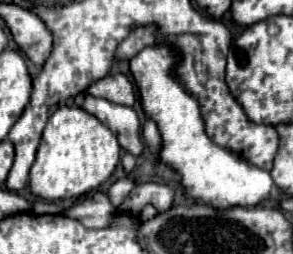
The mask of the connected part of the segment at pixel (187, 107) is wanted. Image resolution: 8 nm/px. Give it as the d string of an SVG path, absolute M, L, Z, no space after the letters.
M168 45L146 47L130 61L130 71L142 95L142 107L146 115L150 115L150 119L158 125L158 131L162 135L162 161L182 175L186 195L194 197L200 203L208 203L216 209L258 205L268 197L274 185L270 173L212 143L204 131L204 119L200 117L198 101L188 95L174 77L170 77L170 67L174 63L176 57Z

